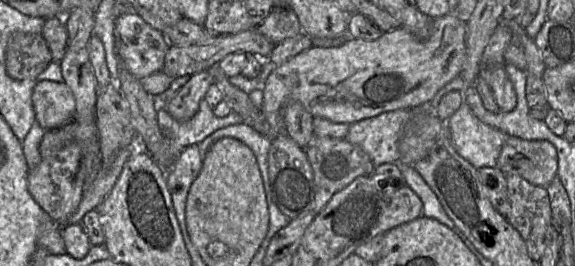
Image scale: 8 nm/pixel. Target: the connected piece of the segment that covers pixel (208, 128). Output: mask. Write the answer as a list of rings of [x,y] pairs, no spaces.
[[[204,99],[201,100],[197,113],[187,121],[175,120],[165,108],[158,110],[157,118],[159,128],[165,136],[173,139],[173,145],[178,151],[202,142],[219,129],[243,123],[242,117],[235,111],[225,117],[216,116]]]

